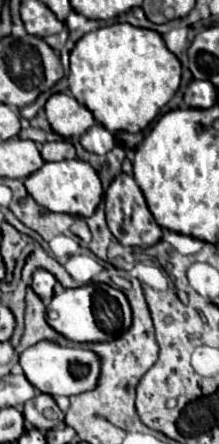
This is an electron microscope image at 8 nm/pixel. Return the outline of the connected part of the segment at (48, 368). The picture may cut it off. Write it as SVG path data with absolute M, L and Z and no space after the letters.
M38 342L20 354L20 366L34 388L50 396L76 396L90 392L100 380L100 356L92 350L60 346L56 342Z

